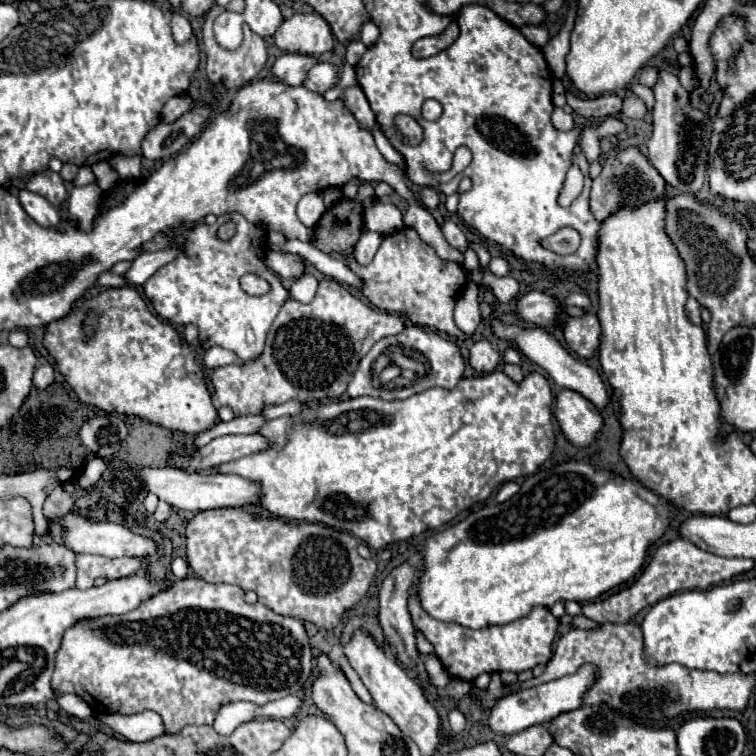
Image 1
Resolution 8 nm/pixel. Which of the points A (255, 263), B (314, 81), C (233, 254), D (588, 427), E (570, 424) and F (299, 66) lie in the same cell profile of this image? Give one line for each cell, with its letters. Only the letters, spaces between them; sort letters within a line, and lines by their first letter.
A C
B
D E
F

